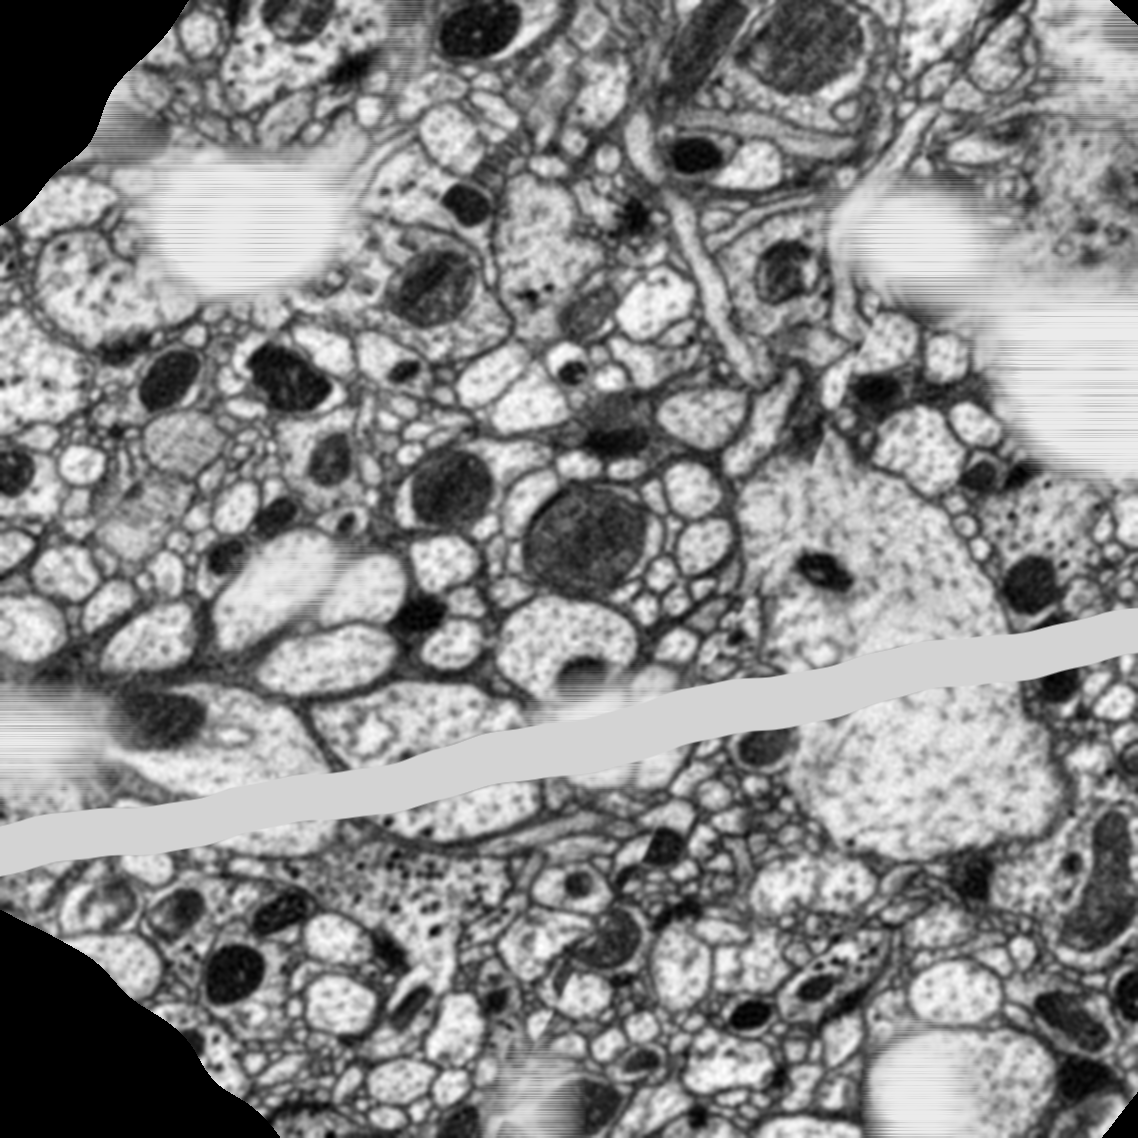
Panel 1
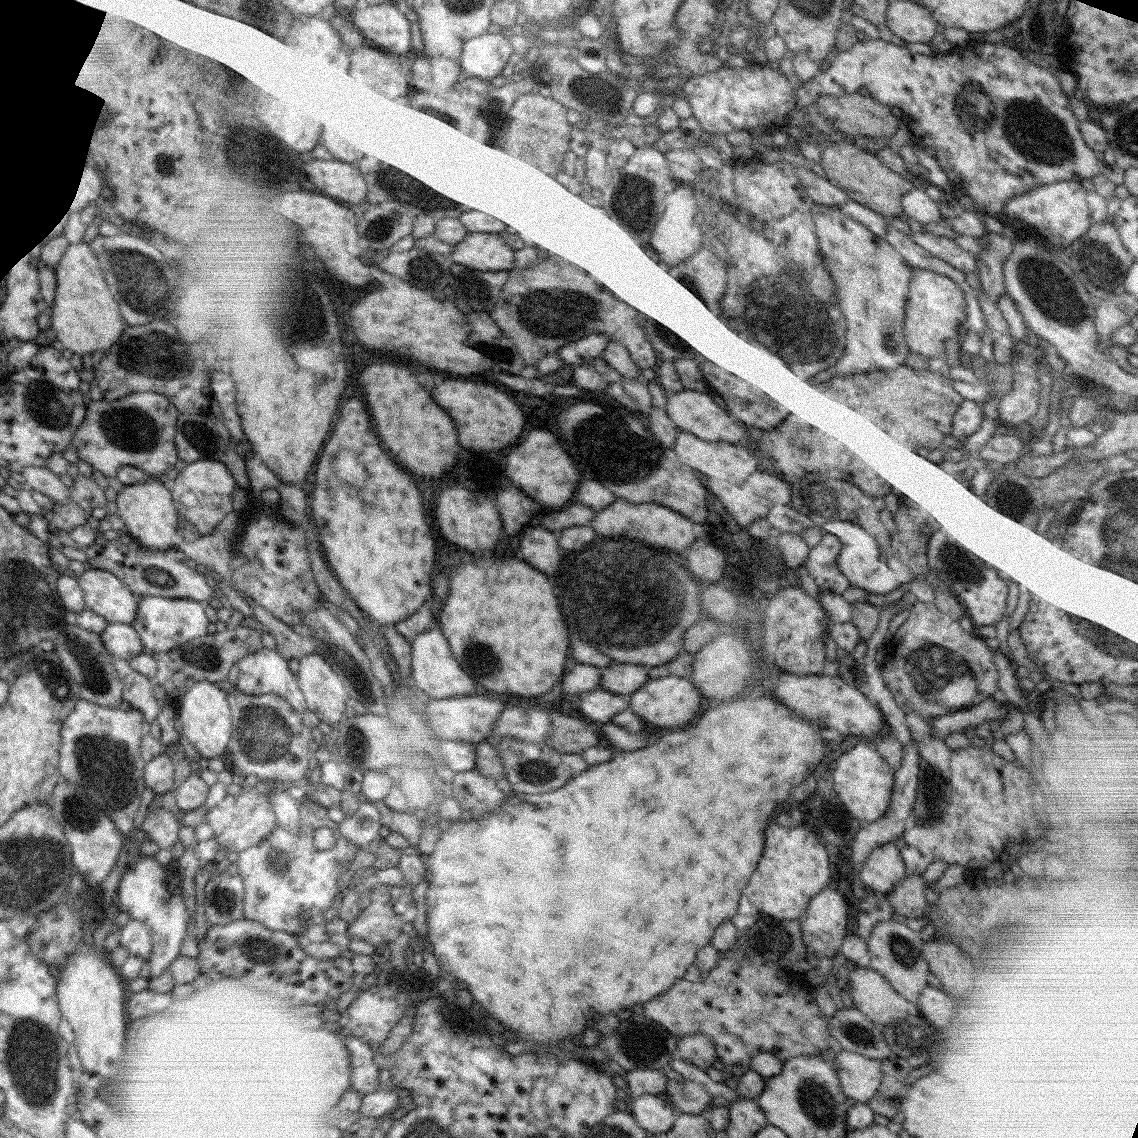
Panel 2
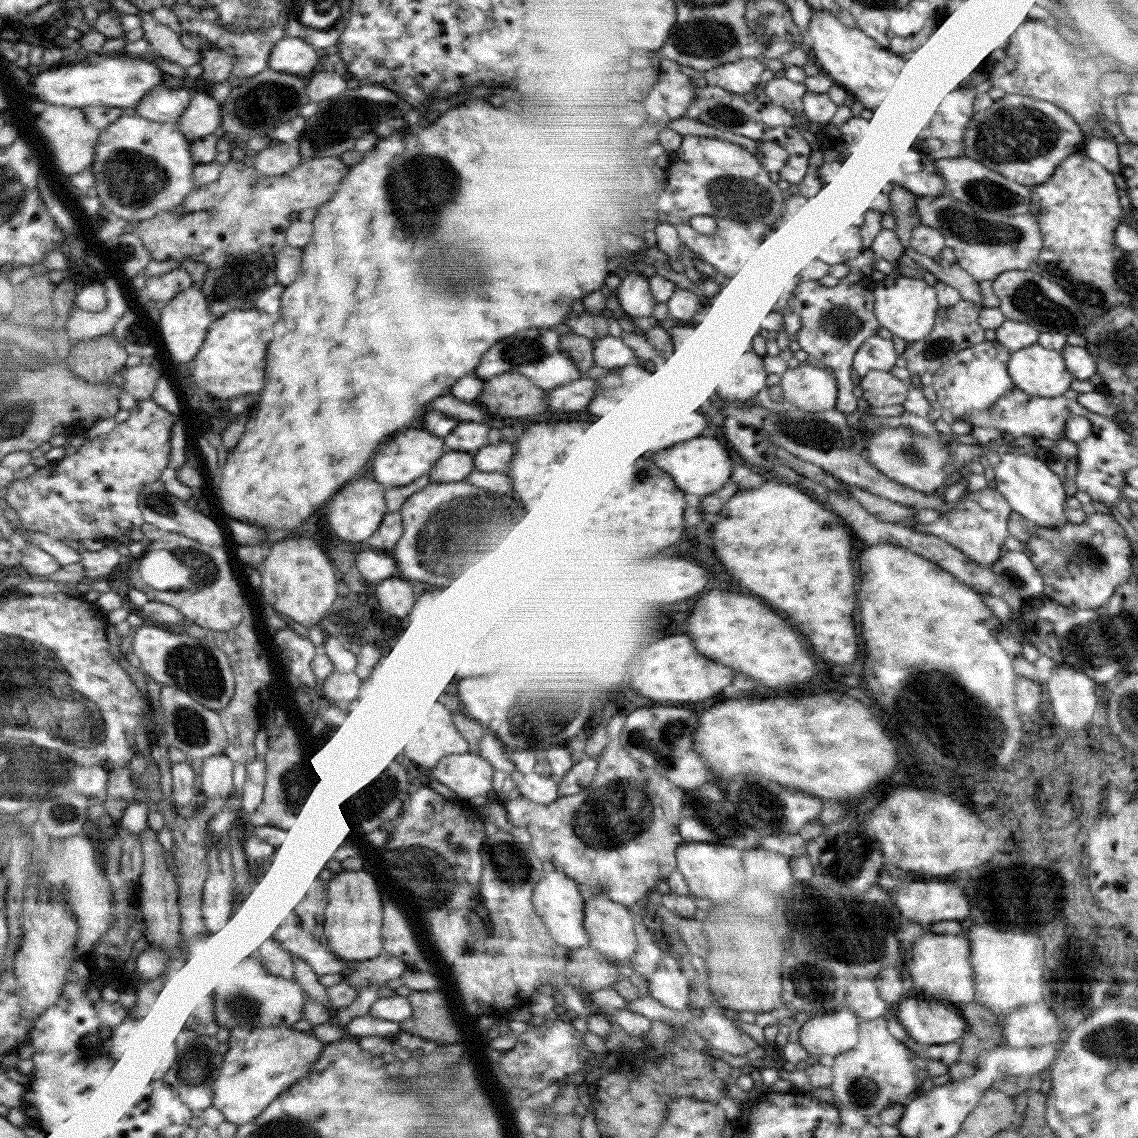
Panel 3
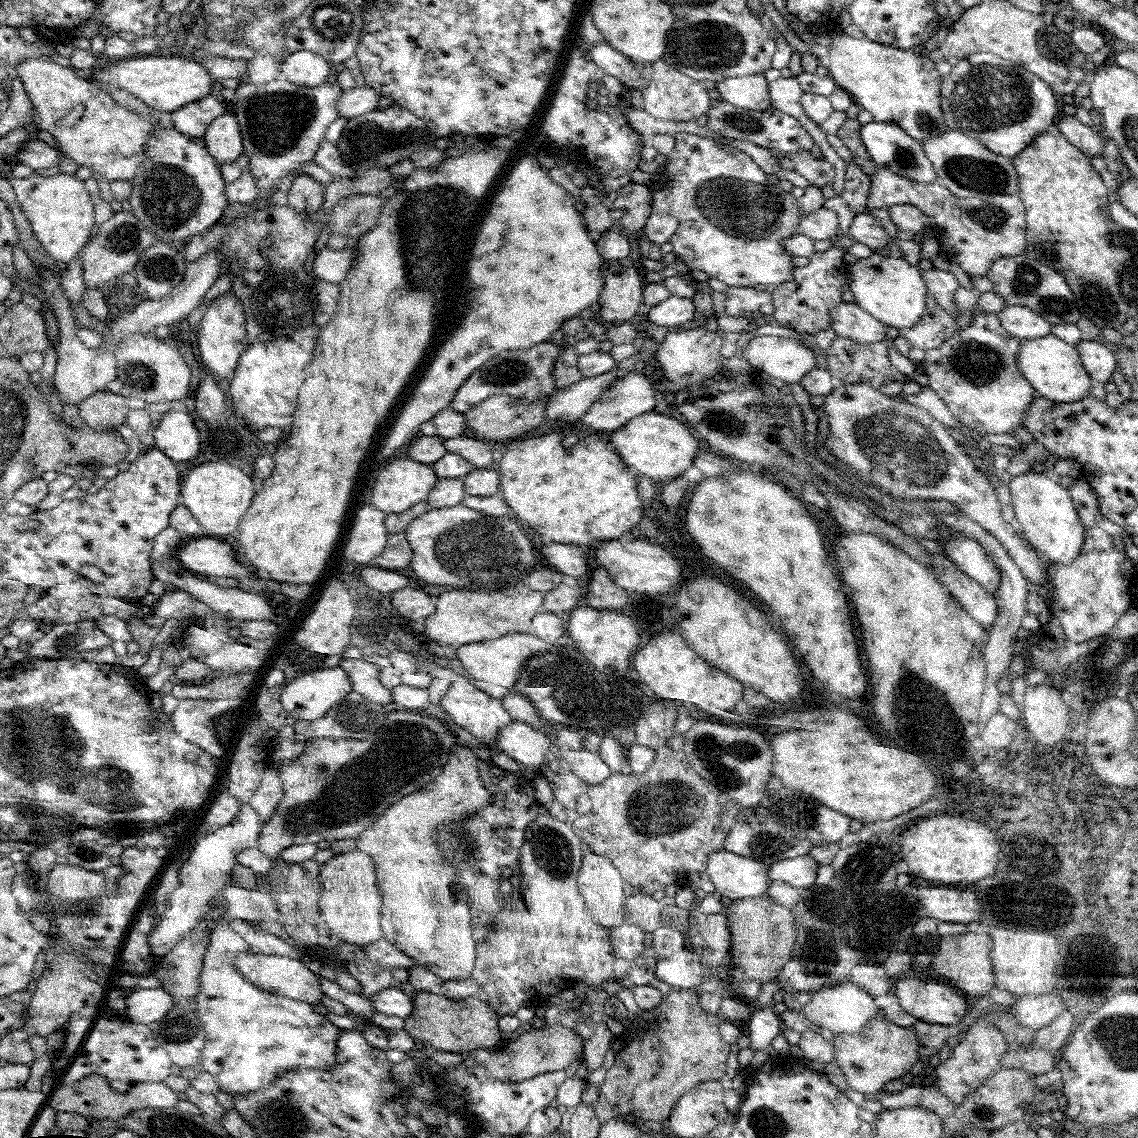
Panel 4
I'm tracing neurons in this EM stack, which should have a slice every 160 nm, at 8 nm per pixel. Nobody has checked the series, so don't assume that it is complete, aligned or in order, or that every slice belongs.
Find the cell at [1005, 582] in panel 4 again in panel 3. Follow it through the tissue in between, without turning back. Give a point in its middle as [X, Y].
[821, 437]

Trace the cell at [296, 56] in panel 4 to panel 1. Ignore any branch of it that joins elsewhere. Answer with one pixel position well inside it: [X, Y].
[1118, 702]

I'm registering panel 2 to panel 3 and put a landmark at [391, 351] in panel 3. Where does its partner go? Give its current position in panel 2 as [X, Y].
[654, 809]

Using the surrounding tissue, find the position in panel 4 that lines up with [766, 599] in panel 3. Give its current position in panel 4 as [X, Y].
[760, 607]

